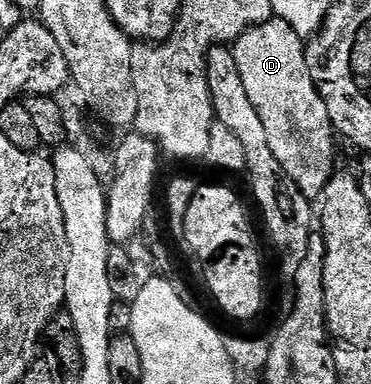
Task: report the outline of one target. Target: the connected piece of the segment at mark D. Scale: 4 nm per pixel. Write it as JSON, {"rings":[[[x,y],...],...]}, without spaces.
{"rings":[[[273,18],[261,26],[252,26],[245,34],[241,34],[241,38],[233,45],[233,51],[237,58],[237,70],[241,70],[241,83],[249,93],[249,99],[253,101],[257,115],[261,117],[265,134],[269,138],[269,147],[273,149],[277,162],[281,162],[285,174],[289,174],[289,178],[297,182],[301,194],[305,194],[307,200],[318,201],[323,195],[325,186],[337,172],[335,168],[337,133],[307,65],[304,37],[299,36],[297,30],[289,26],[289,22]]]}

